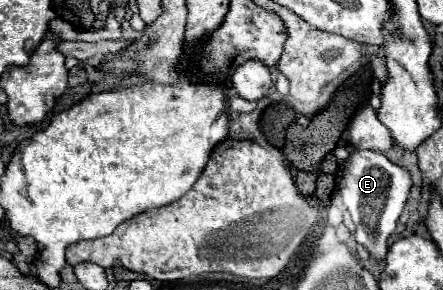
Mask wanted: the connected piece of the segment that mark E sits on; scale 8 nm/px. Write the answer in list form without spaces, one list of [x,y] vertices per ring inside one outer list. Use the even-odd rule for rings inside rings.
[[[358,150],[348,156],[340,176],[340,196],[356,224],[356,242],[370,252],[374,264],[384,264],[388,238],[396,230],[396,222],[408,200],[412,180],[410,174],[392,164],[384,154],[374,150]]]

